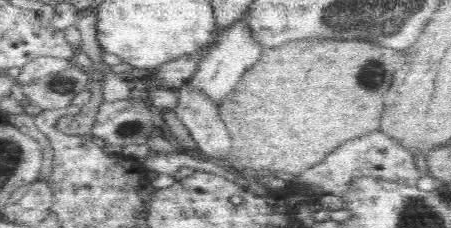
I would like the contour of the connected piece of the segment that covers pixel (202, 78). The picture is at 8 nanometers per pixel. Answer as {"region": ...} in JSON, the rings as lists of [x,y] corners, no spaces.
{"region":[[[245,17],[239,18],[237,22],[233,22],[231,26],[221,30],[220,34],[221,38],[202,59],[199,69],[188,81],[193,87],[203,91],[211,101],[215,101],[217,106],[227,96],[227,92],[231,92],[235,88],[235,84],[249,70],[249,66],[253,66],[261,56],[261,46],[252,37],[252,32],[245,21]]]}

